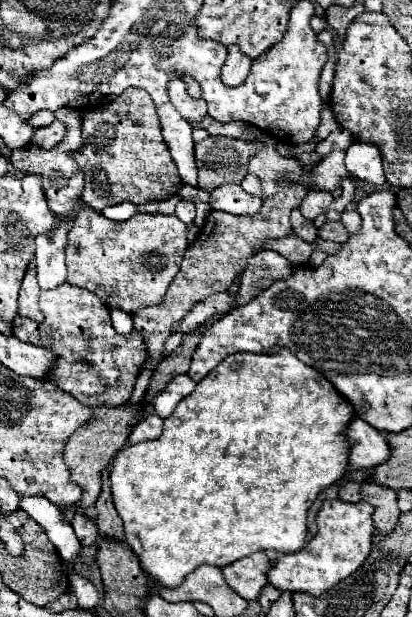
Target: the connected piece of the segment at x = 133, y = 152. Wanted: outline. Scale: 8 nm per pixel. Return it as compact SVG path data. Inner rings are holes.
M126 89L112 103L86 111L82 117L82 135L84 135L84 143L80 145L80 149L72 151L72 159L78 163L86 181L82 201L90 205L92 209L102 211L104 207L118 205L122 201L132 201L140 205L150 201L164 201L164 199L170 199L172 195L178 195L182 187L182 179L178 175L176 163L170 157L168 145L162 139L160 121L158 121L152 97L144 89Z

